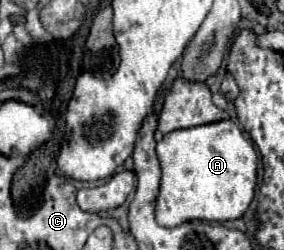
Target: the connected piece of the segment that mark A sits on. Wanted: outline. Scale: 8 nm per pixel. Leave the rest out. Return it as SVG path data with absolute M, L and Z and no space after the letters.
M233 121L167 133L155 147L161 163L161 185L155 199L155 219L163 227L185 221L239 219L253 201L257 183L257 153Z

